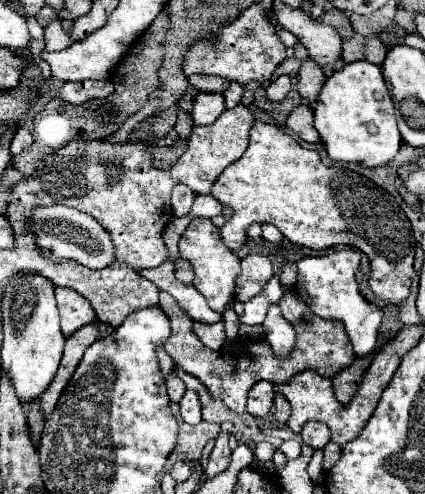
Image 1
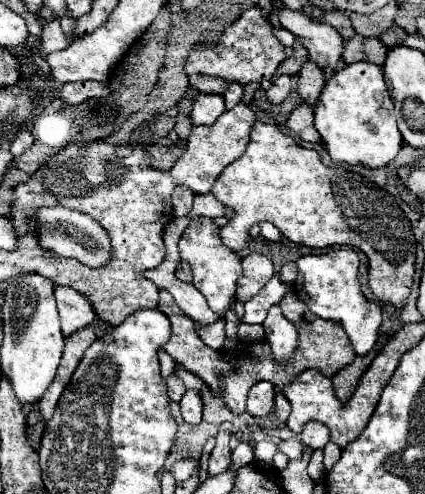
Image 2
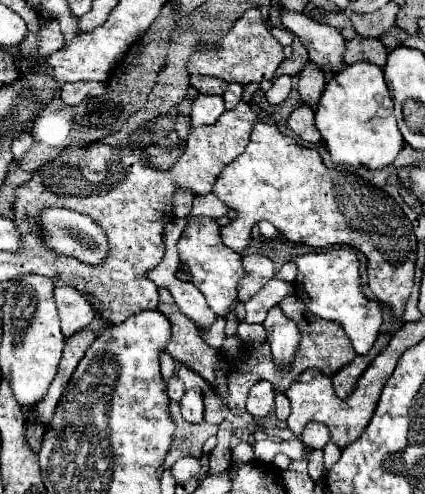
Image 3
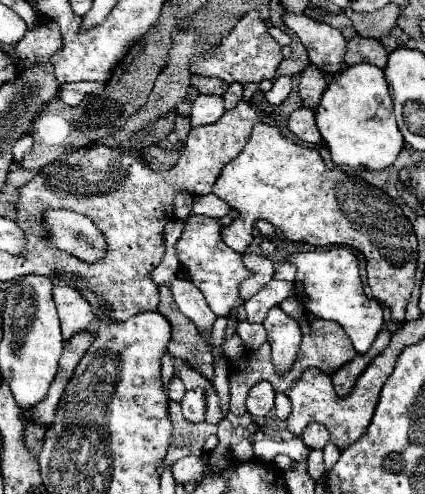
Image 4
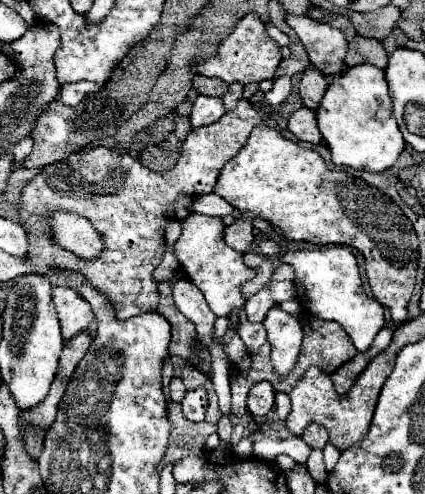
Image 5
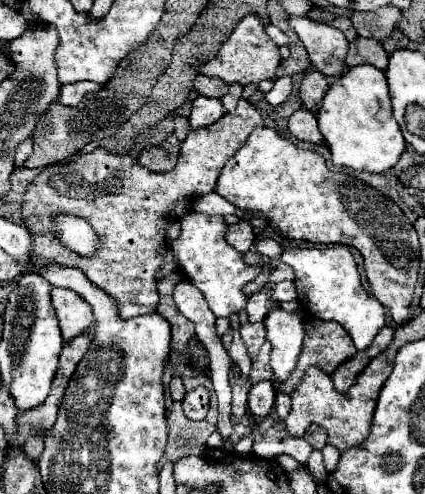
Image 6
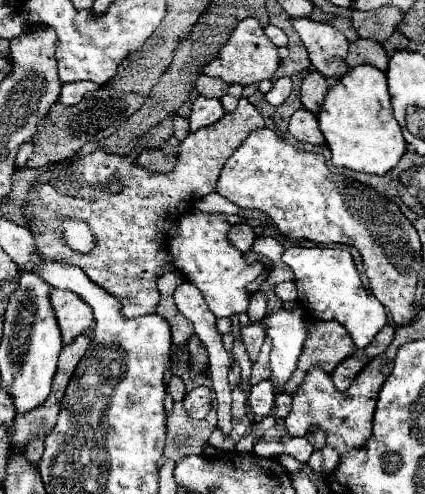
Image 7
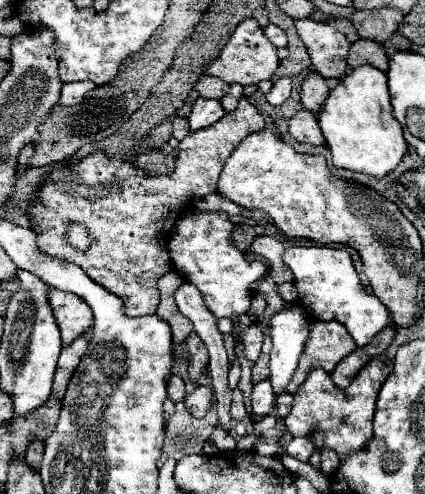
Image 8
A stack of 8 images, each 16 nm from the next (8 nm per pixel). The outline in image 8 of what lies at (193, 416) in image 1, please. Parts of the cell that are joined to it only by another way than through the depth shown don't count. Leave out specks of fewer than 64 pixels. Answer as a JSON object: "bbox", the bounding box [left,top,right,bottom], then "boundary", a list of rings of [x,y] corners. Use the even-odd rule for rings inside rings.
{"bbox":[184,386,212,418],"boundary":[[[198,386],[198,388],[194,388],[192,394],[188,394],[184,398],[184,404],[192,416],[204,418],[208,414],[208,410],[212,408],[212,390],[206,386]]]}

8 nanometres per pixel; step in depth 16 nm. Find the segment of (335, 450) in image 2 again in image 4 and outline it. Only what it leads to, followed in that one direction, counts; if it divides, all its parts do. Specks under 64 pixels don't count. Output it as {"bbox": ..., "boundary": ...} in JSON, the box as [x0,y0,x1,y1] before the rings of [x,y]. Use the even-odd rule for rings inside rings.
{"bbox":[323,442,340,470],"boundary":[[[330,442],[326,448],[323,448],[323,454],[326,470],[332,470],[332,466],[334,466],[338,461],[338,458],[340,458],[340,450]]]}

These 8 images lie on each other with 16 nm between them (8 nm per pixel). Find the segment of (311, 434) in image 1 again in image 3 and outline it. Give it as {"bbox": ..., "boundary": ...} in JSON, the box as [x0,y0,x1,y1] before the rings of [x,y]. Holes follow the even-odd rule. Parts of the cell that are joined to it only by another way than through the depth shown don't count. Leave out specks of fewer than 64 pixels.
{"bbox":[300,422,330,448],"boundary":[[[308,422],[304,432],[300,434],[300,440],[308,446],[308,448],[324,448],[326,442],[330,440],[330,432],[324,424],[320,422]]]}

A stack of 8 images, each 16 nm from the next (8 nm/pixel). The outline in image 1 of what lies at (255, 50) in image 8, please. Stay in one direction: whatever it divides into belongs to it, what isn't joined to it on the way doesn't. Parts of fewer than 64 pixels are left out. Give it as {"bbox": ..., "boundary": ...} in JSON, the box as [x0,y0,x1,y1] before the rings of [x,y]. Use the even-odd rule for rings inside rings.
{"bbox":[184,4,286,84],"boundary":[[[252,4],[240,12],[236,20],[220,30],[218,40],[196,40],[190,44],[188,54],[184,56],[184,74],[216,74],[238,84],[248,84],[252,80],[266,82],[270,80],[276,66],[286,58],[286,46],[276,36],[276,26],[270,22],[262,4]]]}

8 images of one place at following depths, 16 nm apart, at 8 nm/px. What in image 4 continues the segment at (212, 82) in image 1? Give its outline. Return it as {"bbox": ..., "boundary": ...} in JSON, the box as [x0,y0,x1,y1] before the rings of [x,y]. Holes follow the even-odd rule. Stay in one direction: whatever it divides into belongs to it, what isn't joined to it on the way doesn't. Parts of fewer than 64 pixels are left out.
{"bbox":[192,76,228,96],"boundary":[[[192,76],[192,86],[200,92],[200,94],[214,94],[214,96],[222,96],[228,90],[228,84],[220,78],[208,78],[208,76]]]}

